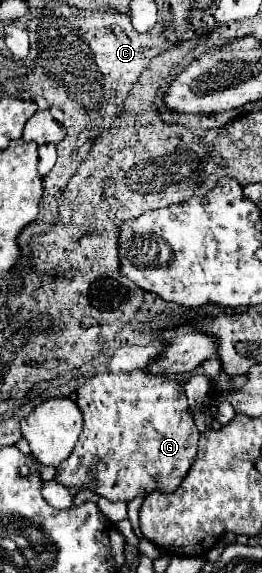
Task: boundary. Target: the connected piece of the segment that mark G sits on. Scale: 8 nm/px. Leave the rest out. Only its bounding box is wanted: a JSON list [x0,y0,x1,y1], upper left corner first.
[55,371,199,503]

